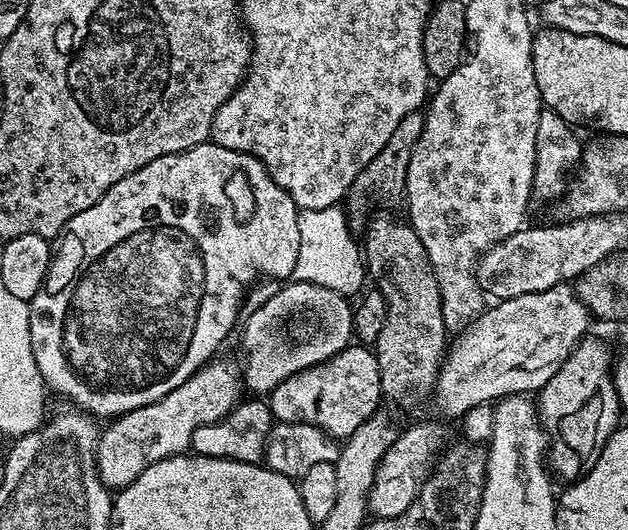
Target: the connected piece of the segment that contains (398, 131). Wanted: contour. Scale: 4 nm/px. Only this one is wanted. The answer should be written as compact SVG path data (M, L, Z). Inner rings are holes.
M420 110L410 112L410 116L402 119L402 124L390 132L390 140L382 147L382 152L358 172L354 184L348 190L346 195L346 213L351 219L350 226L353 231L363 231L366 222L360 218L371 219L372 213L376 210L376 201L380 198L380 206L384 210L392 210L396 205L403 203L406 198L406 176L410 168L410 156L414 152L414 144L418 144L418 136L422 136L424 127L424 114Z

